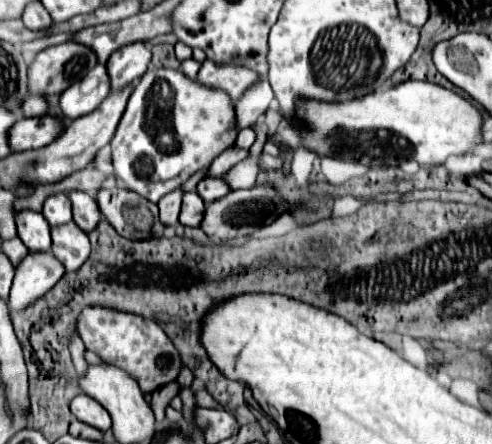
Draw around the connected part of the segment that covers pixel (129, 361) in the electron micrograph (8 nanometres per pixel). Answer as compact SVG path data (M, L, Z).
M99 304L85 306L77 318L77 332L87 350L95 352L101 360L111 362L123 370L127 370L141 386L145 394L151 394L159 386L173 382L179 374L181 358L175 350L173 342L167 338L163 328L149 318L139 314L123 312L117 308L105 308Z

